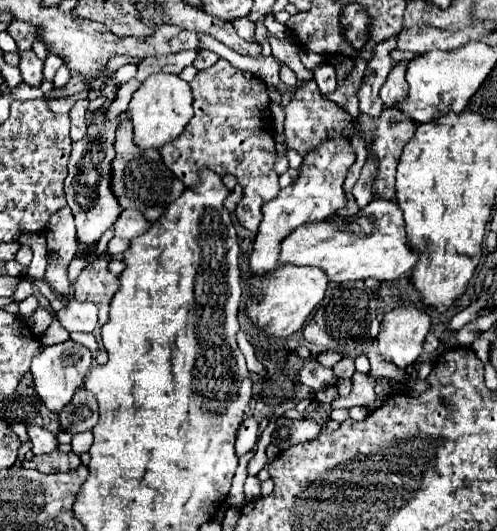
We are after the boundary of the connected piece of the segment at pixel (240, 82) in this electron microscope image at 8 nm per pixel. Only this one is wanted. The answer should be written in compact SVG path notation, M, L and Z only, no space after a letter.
M220 58L212 68L200 70L190 82L190 88L194 115L182 136L160 148L162 160L184 186L196 186L200 182L198 170L204 166L216 174L234 174L244 188L244 198L238 202L238 222L256 232L262 220L262 204L278 196L278 176L274 172L276 150L266 84Z

